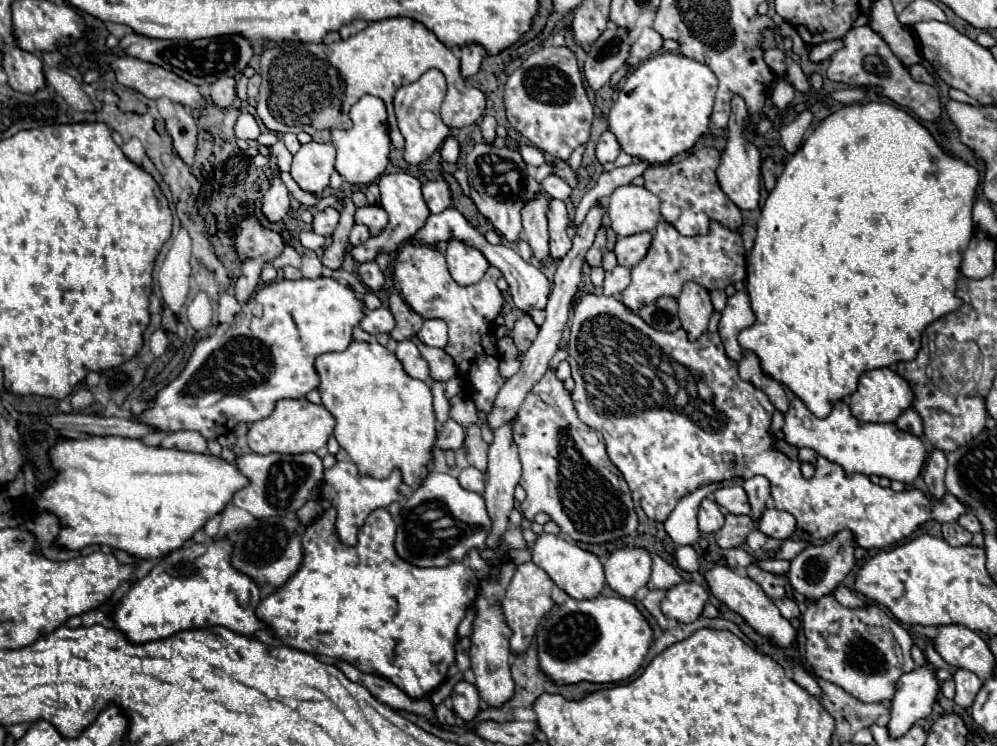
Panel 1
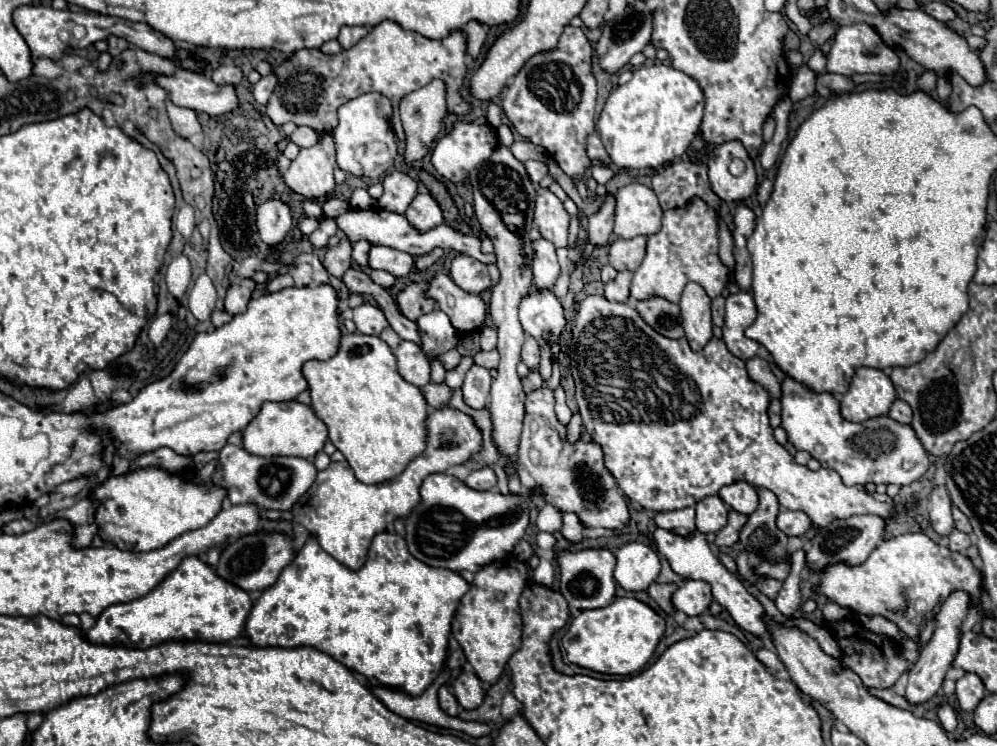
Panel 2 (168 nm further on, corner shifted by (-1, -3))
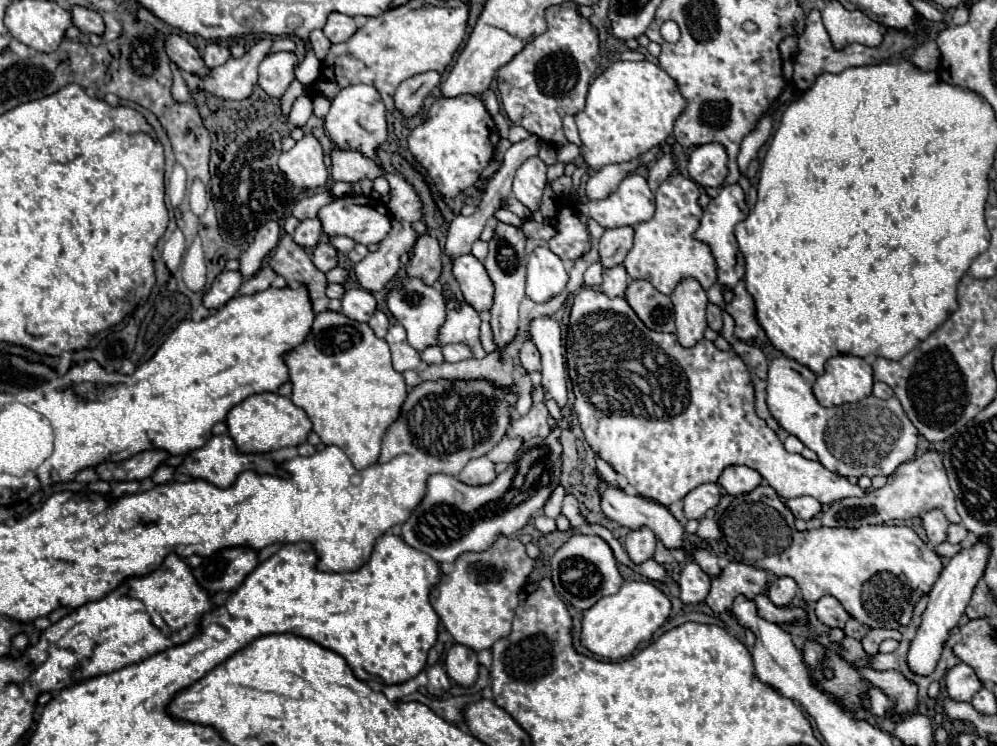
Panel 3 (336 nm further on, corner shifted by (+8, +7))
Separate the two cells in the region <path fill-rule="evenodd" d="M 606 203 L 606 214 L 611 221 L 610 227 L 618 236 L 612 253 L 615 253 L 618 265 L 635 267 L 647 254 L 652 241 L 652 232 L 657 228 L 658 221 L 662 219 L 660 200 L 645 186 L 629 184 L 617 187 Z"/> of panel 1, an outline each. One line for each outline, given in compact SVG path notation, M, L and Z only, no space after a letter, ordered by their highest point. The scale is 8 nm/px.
M629 184L617 187L606 203L610 227L618 238L654 232L662 219L659 198L645 186Z
M652 232L636 233L635 235L617 238L612 253L615 253L618 265L632 268L643 260L651 241Z

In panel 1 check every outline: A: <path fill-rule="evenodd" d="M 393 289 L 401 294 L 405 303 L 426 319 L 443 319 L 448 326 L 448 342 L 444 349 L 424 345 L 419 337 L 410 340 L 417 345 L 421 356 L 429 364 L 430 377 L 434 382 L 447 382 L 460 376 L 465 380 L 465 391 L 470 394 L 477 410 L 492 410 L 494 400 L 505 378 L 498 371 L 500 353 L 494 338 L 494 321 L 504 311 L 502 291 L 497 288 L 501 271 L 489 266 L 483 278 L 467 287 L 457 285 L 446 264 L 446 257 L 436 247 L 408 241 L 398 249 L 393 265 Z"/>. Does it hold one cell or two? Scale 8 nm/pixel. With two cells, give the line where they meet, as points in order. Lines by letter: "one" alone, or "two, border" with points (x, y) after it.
A: two, border (444, 348), (456, 364), (459, 374)

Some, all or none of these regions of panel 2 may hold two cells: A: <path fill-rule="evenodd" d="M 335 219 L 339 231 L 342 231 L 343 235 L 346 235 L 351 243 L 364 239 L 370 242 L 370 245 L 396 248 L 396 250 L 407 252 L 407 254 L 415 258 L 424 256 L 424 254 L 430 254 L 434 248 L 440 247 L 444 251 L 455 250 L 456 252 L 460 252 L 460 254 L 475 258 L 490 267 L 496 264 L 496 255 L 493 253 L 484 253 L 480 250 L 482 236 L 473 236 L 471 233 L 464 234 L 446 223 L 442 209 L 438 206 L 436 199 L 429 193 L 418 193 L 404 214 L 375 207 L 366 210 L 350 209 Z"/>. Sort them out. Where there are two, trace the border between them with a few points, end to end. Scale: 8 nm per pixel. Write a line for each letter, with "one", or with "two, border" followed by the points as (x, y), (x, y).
A: two, border (404, 213), (415, 226), (422, 230), (438, 225), (442, 221), (444, 222)

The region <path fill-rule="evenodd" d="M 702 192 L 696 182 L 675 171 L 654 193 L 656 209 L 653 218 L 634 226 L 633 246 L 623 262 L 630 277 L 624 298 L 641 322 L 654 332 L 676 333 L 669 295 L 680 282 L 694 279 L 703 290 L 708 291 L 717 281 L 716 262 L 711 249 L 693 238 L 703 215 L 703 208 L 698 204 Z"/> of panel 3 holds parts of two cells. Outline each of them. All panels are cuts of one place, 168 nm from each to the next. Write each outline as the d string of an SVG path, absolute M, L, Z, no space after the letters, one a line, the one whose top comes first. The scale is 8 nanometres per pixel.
M678 171L668 176L655 191L655 214L651 220L634 226L633 246L623 262L632 280L649 280L659 292L670 295L685 279L697 280L703 290L717 281L716 262L707 245L694 240L693 233L701 223L703 208L698 198L703 190Z
M630 279L624 298L647 328L654 332L676 333L670 296L659 292L649 280Z

